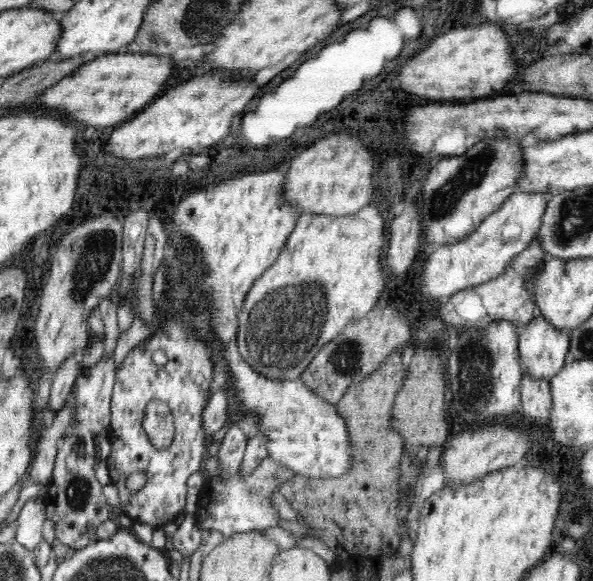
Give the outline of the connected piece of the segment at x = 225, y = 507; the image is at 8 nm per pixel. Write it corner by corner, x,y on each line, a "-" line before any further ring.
218,454
204,460
204,468
208,471
207,479
203,483
202,490
197,502
198,508
195,511
195,520
204,529
219,530
224,537
240,534
241,532
264,530
266,528
278,527
280,514
275,507
272,507
272,494
278,491
278,486
288,480
288,476
295,474
284,466
272,462
268,457
263,458
256,468
245,477
238,473
227,479
218,475

